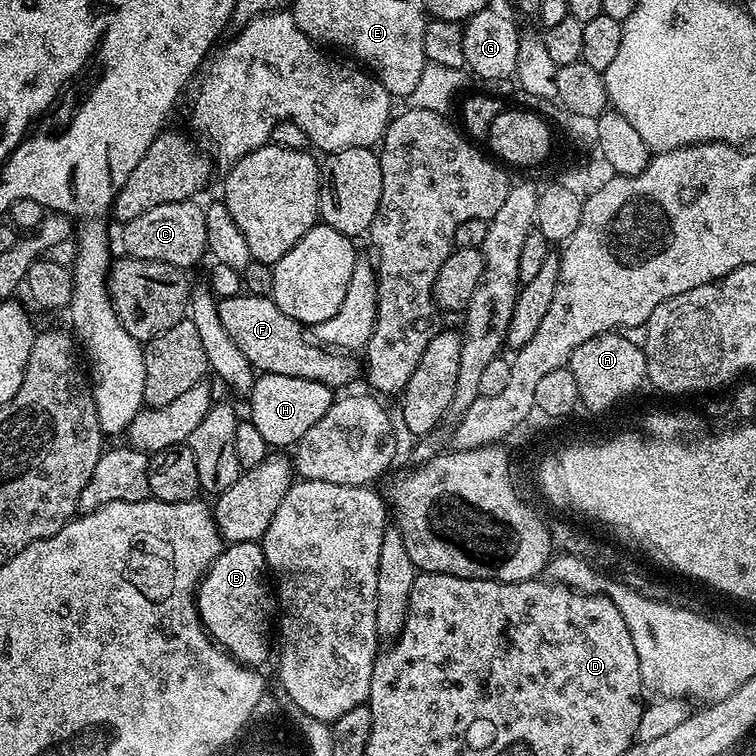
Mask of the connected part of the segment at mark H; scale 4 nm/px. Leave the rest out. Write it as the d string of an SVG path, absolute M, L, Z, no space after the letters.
M262 372L253 379L252 390L247 393L246 400L249 412L247 415L252 424L258 426L262 438L266 438L273 449L284 450L287 444L296 446L303 435L330 410L334 392L317 380Z

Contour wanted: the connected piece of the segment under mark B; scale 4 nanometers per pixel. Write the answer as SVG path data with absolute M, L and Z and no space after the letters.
M247 540L241 544L229 543L227 547L221 551L220 556L215 560L204 574L204 579L200 581L199 589L196 593L196 608L200 611L200 621L204 624L205 628L208 629L209 636L224 649L232 655L235 660L239 660L242 664L247 664L249 666L261 666L268 660L268 596L270 600L270 592L264 589L264 576L266 580L266 565L264 562L264 550L259 543Z

